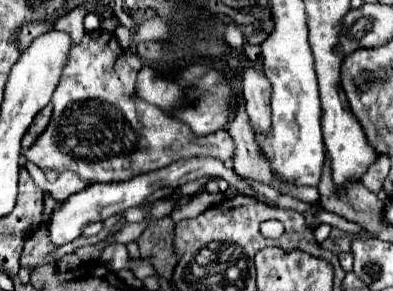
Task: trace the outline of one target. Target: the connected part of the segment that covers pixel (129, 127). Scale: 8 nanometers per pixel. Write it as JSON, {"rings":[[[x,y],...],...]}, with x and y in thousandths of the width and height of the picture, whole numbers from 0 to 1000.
{"rings":[[[265,100],[224,107],[204,155],[183,162],[132,326],[132,416],[112,471],[76,519],[56,519],[97,574],[132,574],[153,595],[178,581],[224,629],[316,622],[351,595],[412,581],[483,540],[595,546],[595,478],[575,443],[499,471],[478,436],[412,375],[341,347],[346,244],[316,203],[290,113]]]}

